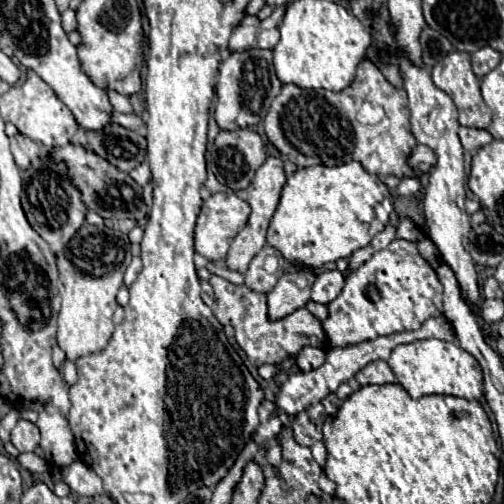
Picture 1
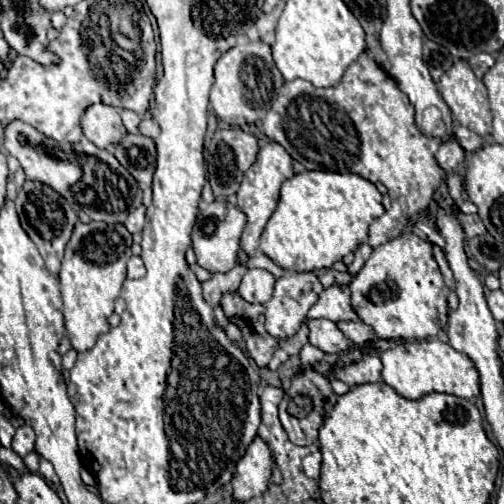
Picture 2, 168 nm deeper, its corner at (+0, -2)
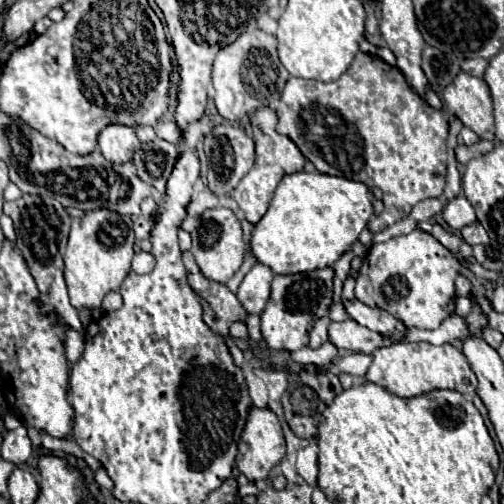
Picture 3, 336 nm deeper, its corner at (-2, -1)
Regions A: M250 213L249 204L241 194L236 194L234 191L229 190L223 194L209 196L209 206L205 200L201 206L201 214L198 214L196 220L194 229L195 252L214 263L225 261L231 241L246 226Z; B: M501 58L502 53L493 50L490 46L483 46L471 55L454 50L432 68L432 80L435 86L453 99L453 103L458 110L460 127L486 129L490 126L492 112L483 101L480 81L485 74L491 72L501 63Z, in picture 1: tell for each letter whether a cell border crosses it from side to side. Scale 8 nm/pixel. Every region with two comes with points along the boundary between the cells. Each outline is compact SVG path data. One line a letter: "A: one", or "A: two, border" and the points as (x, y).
A: one
B: two, border (470, 55), (471, 69), (480, 80)

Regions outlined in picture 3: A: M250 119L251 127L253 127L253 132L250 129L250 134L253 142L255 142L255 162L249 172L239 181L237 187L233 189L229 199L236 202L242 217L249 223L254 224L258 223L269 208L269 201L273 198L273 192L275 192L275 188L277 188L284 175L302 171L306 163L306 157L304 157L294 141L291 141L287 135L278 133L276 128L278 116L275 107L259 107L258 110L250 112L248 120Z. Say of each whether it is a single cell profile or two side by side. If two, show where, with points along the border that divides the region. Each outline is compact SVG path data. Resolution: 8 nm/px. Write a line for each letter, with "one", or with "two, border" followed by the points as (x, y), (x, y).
A: one

